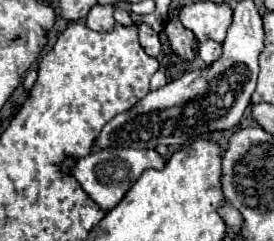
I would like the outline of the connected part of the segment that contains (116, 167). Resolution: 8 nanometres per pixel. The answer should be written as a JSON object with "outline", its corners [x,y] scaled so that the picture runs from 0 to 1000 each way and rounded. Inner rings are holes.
{"outline":[[[365,614],[365,622],[343,622],[336,639],[321,639],[314,656],[285,664],[263,722],[292,755],[292,772],[321,805],[321,822],[343,830],[380,880],[394,880],[460,813],[460,797],[504,755],[504,739],[518,730],[526,705],[540,705],[540,697],[591,705],[599,689],[606,689],[606,656],[591,656],[555,614],[526,614],[526,622],[496,622],[496,614]]]}

